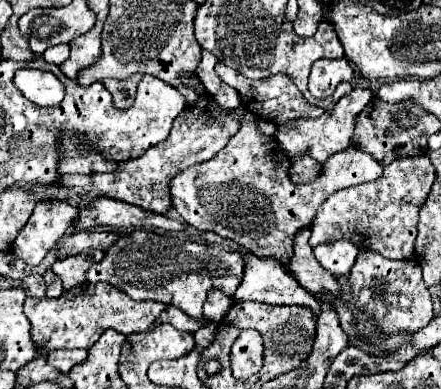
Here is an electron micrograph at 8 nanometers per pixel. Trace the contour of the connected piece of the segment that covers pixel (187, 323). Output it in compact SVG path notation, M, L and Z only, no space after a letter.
M169 307L167 311L161 313L159 323L167 323L167 321L169 321L173 327L177 327L177 329L181 329L181 331L189 331L189 333L193 333L193 331L201 329L203 325L207 325L207 321L193 321L193 319L187 317L181 309L175 309L175 307Z

